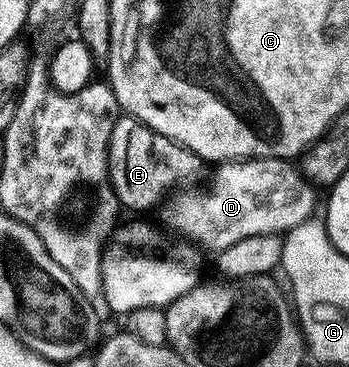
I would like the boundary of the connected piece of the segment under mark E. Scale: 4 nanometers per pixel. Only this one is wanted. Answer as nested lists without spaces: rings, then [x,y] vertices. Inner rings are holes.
[[[123,114],[116,121],[112,129],[110,138],[110,180],[114,186],[114,192],[118,194],[119,204],[130,211],[146,211],[149,207],[154,207],[181,179],[186,179],[189,175],[194,175],[198,171],[200,160],[198,156],[192,154],[186,147],[179,143],[173,143],[168,137],[156,133],[146,123],[141,123],[139,119],[132,115]]]

